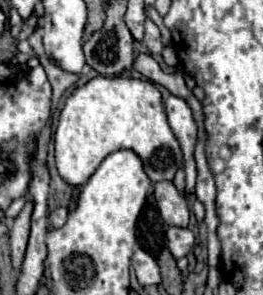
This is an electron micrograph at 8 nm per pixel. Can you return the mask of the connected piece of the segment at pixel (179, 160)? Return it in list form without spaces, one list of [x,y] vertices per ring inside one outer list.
[[[97,76],[77,88],[61,110],[53,139],[57,170],[73,186],[83,186],[103,158],[121,148],[133,150],[141,158],[151,182],[173,180],[183,164],[183,152],[167,124],[161,92],[153,82],[129,76]]]

